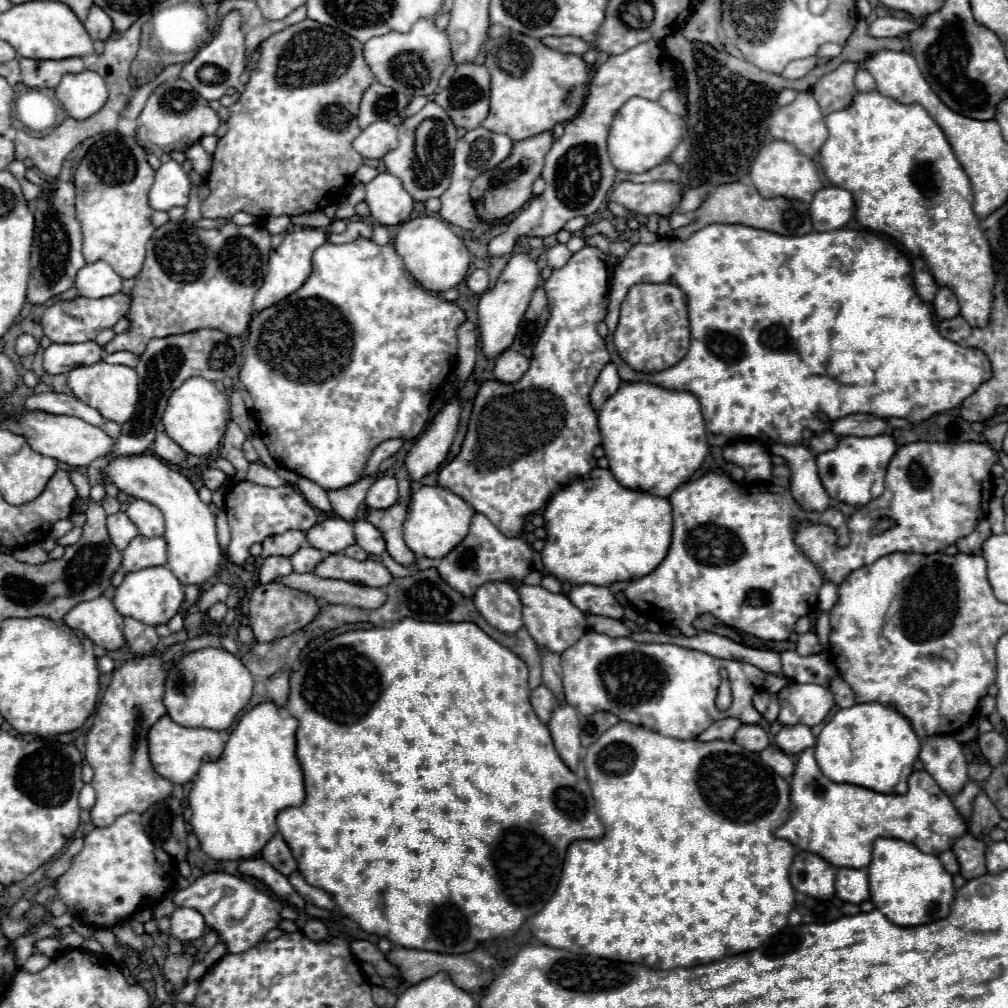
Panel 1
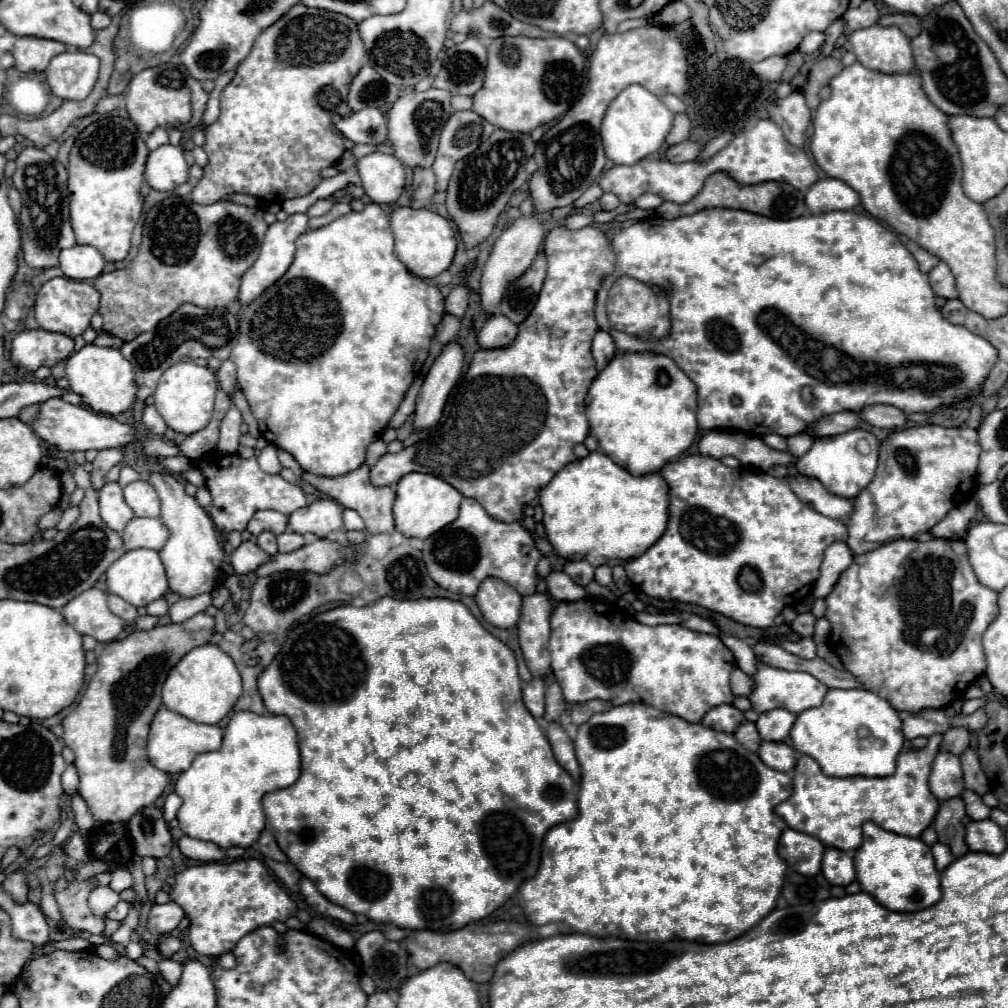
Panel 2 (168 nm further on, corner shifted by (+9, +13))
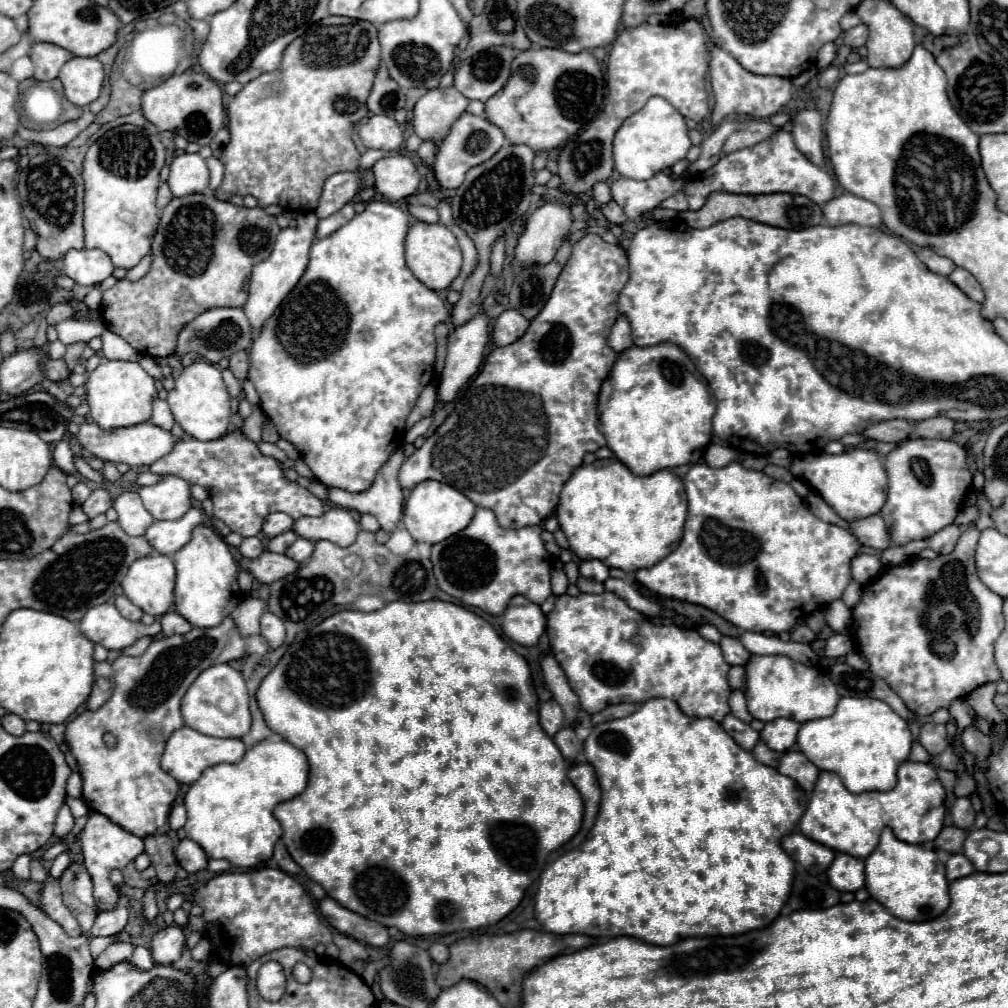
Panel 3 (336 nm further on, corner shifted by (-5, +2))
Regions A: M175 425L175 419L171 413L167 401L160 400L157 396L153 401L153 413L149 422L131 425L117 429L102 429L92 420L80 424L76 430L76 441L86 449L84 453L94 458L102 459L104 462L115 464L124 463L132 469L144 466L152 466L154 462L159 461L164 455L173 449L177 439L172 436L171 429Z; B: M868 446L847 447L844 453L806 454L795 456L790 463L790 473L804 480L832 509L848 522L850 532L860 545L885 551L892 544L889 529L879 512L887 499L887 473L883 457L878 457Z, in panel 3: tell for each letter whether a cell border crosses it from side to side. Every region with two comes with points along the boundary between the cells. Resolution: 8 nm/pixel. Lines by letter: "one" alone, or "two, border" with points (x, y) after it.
A: two, border (148, 422), (159, 426), (170, 431)
B: two, border (878, 514), (869, 514), (847, 521)

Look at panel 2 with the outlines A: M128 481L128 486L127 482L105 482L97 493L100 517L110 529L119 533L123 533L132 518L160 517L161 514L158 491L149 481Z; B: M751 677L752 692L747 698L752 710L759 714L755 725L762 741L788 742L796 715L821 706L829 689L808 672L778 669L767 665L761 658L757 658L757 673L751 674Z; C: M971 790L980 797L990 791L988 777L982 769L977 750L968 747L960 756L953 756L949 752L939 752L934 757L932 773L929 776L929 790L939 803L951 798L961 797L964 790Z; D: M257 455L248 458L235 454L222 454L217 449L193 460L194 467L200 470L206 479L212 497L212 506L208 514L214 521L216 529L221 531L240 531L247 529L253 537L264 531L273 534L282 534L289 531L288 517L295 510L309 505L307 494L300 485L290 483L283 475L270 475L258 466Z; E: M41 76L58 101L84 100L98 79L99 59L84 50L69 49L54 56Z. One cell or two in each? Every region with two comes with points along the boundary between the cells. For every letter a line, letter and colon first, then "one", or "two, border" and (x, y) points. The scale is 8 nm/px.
A: two, border (123, 484), (123, 499), (135, 516)
B: two, border (759, 714), (774, 707), (784, 707), (795, 715)
C: two, border (959, 756), (958, 761), (961, 767), (962, 784), (965, 788)
D: two, border (289, 516), (275, 509), (259, 509), (247, 522), (247, 528)
E: one

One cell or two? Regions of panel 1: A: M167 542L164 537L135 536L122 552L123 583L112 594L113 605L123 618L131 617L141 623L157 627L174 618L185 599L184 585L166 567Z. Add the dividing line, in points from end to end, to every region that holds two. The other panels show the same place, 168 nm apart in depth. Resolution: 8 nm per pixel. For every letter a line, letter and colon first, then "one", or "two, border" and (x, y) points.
A: two, border (165, 566), (148, 566), (141, 570), (123, 574)

